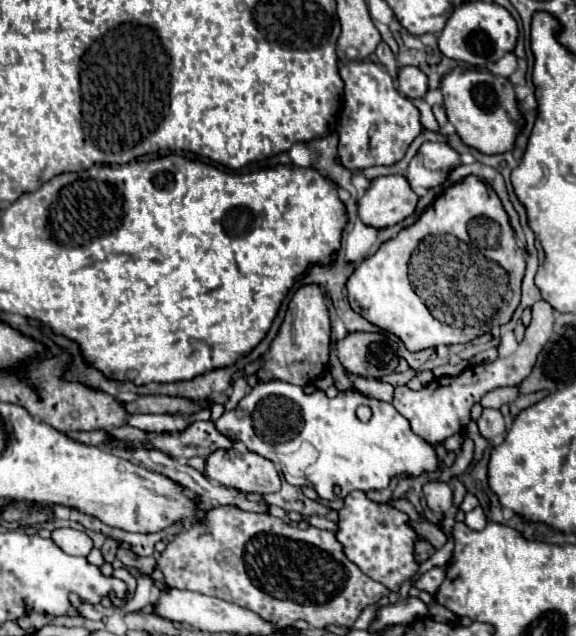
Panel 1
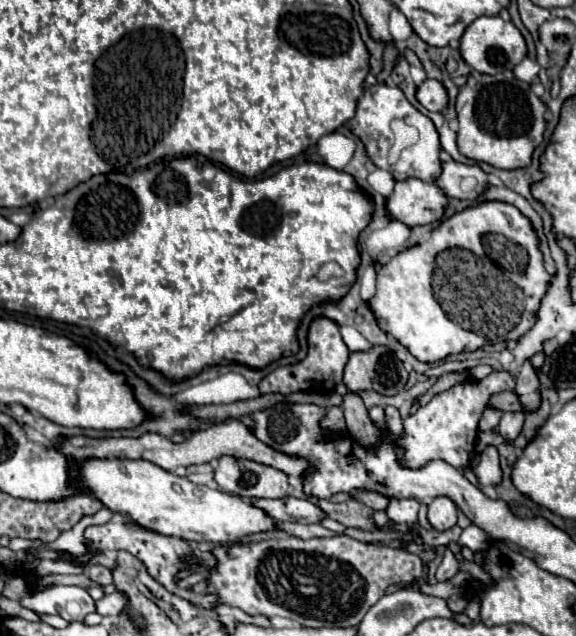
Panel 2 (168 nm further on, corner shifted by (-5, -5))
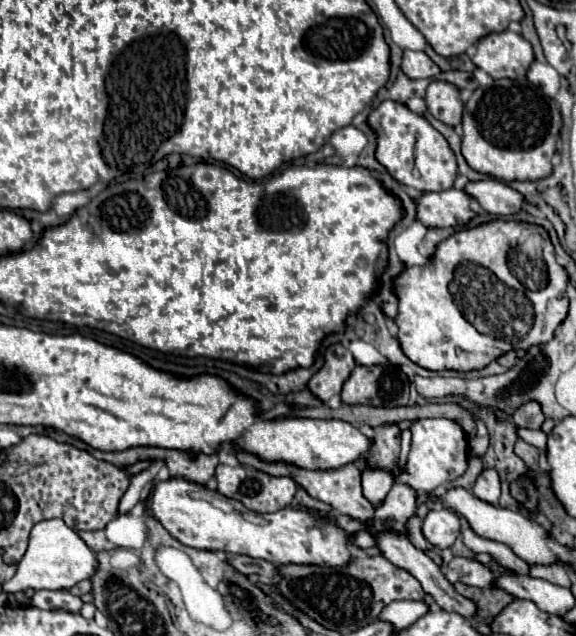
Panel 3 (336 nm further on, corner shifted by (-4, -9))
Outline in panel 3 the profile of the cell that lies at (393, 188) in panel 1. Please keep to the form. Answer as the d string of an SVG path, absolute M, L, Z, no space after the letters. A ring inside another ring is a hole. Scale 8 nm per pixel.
M446 189L440 193L424 193L418 203L418 221L422 221L426 227L462 227L470 223L470 219L476 215L472 211L472 197L466 191L458 189Z

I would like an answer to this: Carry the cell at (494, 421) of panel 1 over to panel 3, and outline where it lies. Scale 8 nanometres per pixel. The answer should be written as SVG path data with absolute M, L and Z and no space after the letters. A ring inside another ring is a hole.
M492 469L482 471L480 477L476 479L474 487L472 487L472 493L480 501L486 501L490 505L498 505L498 499L500 499L500 479L498 479L496 471L492 471Z

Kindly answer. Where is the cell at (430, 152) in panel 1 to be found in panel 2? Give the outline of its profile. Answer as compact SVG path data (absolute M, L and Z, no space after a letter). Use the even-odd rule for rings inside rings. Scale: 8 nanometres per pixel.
M443 161L441 175L435 185L447 195L457 199L475 199L485 191L487 179L479 165L465 165L459 161Z

